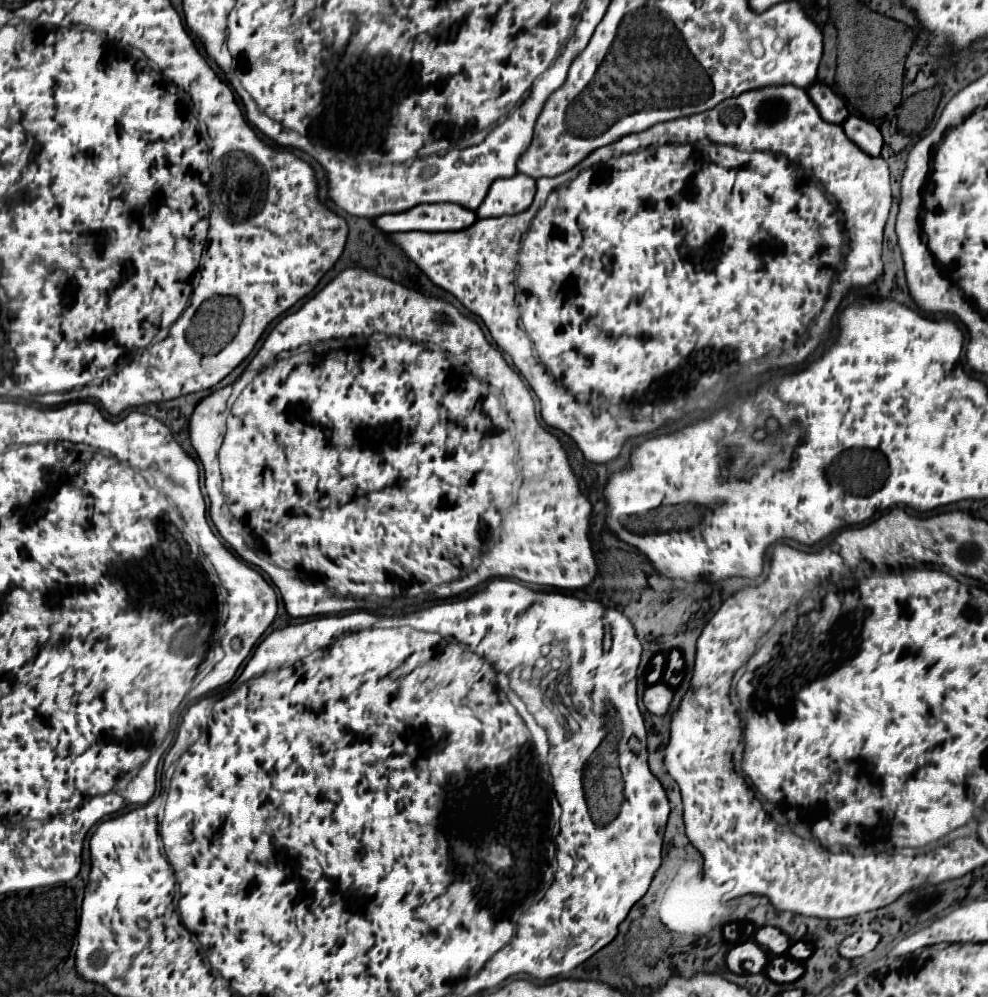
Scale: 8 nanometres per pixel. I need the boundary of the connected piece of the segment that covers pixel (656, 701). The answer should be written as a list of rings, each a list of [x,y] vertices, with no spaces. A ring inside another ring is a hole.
[[[655,684],[647,688],[643,694],[645,708],[655,716],[665,716],[669,712],[671,702],[673,702],[673,690],[665,684]]]

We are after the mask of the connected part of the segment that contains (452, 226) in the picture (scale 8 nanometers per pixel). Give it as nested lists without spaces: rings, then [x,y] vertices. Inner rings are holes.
[[[421,204],[397,216],[379,216],[375,224],[383,232],[457,232],[469,228],[477,220],[475,212],[459,204]]]

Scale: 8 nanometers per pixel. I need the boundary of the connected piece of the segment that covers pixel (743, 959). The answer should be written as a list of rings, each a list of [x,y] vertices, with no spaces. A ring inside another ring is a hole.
[[[743,942],[727,954],[727,966],[735,974],[759,974],[769,962],[769,952],[757,942]]]

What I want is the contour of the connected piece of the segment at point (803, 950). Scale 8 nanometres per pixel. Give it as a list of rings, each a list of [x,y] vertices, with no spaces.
[[[795,942],[791,948],[789,948],[789,956],[793,956],[795,960],[807,960],[809,956],[813,954],[813,946],[807,944],[807,942]]]

